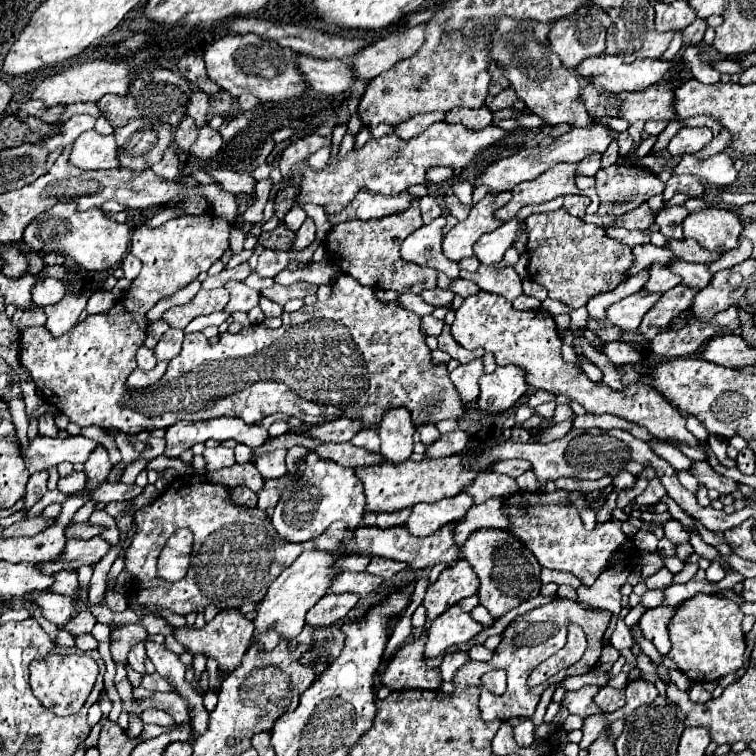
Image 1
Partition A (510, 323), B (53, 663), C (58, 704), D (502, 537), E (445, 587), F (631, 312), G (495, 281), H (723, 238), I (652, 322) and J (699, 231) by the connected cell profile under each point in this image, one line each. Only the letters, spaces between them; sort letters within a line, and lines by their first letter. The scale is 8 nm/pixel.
A
B C
D
E
F
G
H J
I

